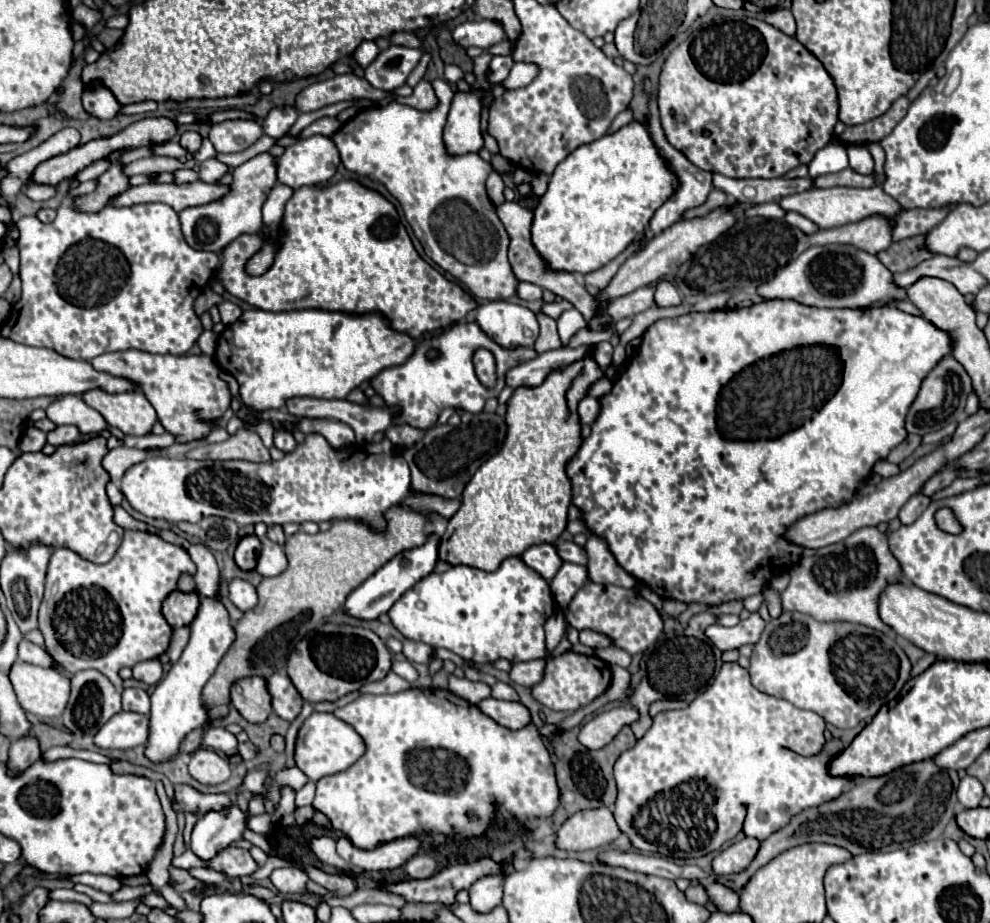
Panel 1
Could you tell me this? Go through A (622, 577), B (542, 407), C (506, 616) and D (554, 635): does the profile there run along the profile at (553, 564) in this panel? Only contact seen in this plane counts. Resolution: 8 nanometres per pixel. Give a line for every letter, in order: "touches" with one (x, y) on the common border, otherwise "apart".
A: apart
B: touches (537, 543)
C: touches (534, 569)
D: apart

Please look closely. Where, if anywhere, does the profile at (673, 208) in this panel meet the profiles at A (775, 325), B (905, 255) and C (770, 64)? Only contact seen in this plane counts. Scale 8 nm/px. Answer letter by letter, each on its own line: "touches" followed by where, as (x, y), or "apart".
A: apart
B: apart
C: touches (669, 142)

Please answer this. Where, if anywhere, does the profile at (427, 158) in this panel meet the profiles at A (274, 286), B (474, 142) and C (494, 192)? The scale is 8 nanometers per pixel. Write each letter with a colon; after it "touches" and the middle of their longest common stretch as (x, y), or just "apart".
A: touches (467, 290)
B: touches (443, 130)
C: touches (487, 192)

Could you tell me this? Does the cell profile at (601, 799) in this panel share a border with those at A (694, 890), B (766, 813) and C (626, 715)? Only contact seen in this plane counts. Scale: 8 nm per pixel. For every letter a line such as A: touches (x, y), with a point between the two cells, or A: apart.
A: apart
B: touches (613, 774)
C: touches (600, 747)

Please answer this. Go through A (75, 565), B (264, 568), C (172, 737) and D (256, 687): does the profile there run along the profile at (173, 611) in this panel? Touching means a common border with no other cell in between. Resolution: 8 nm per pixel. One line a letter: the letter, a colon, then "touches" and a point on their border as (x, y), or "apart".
A: touches (161, 609)
B: apart
C: touches (197, 611)
D: apart

